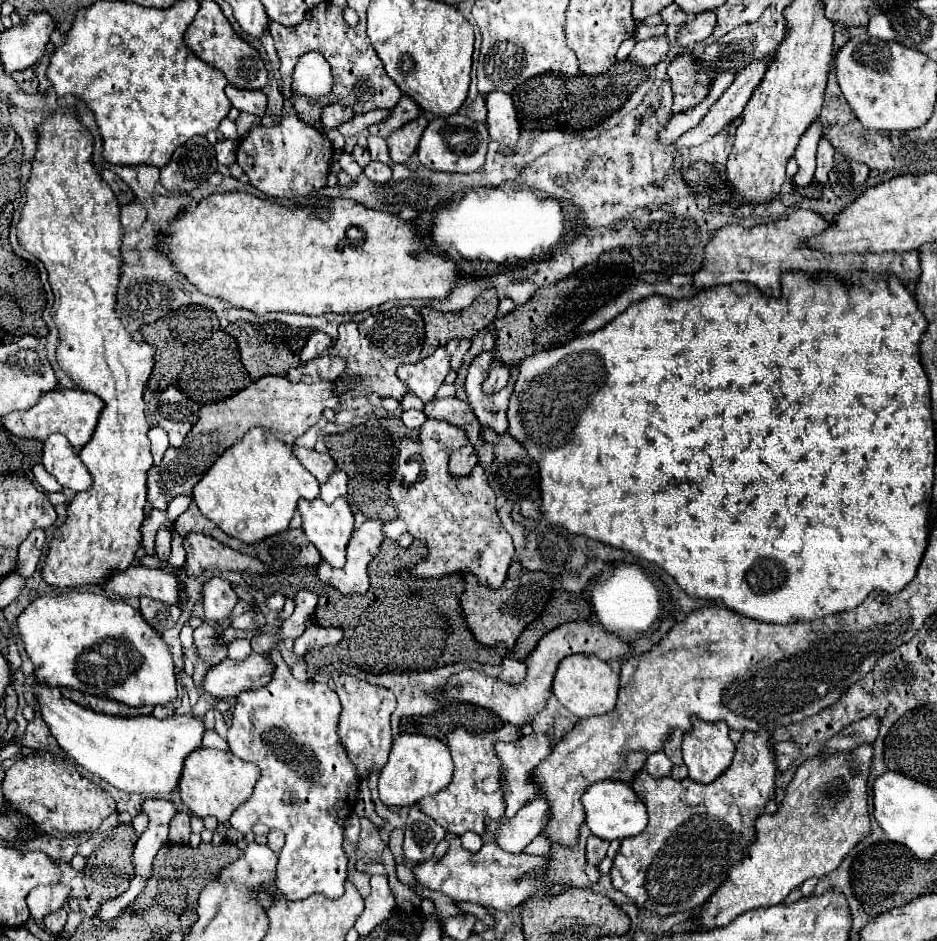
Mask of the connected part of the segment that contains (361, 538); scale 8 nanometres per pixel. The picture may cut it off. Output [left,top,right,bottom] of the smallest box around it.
[317,518,389,594]

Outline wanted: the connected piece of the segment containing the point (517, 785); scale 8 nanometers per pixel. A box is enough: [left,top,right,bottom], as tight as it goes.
[495,734,551,818]

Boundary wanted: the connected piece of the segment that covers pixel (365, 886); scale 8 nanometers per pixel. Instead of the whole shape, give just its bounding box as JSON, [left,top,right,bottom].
[349,868,371,898]

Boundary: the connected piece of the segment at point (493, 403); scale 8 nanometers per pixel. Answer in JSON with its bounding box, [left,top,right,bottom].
[465,352,513,434]

